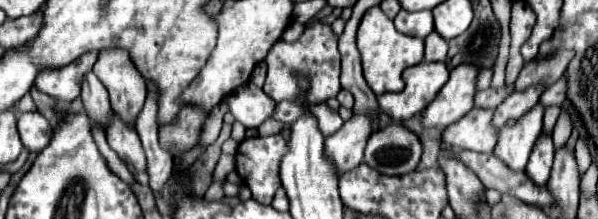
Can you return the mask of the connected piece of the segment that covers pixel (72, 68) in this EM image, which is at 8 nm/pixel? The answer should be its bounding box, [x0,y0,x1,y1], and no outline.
[35,50,97,102]

